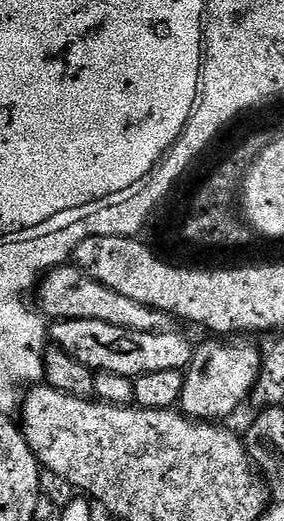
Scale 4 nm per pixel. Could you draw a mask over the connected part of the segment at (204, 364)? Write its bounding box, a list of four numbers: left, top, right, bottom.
[181,338,262,423]

